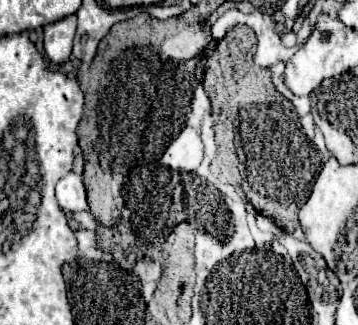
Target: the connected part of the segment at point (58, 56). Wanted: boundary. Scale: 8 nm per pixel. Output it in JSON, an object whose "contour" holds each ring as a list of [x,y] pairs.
{"contour":[[[66,16],[58,22],[44,26],[44,50],[52,64],[64,64],[72,52],[72,40],[76,32],[76,16]]]}

